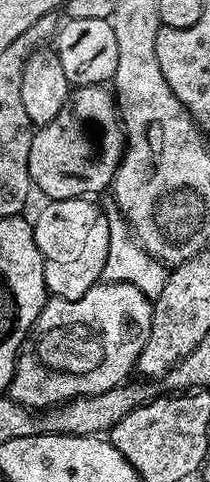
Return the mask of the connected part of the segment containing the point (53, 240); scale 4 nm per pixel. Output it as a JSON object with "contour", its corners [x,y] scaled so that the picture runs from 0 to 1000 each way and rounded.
{"contour":[[[433,409],[233,417],[210,425],[229,427],[200,429],[190,446],[152,461],[195,531],[243,550],[252,544],[267,552],[310,552],[381,585],[471,579],[514,527],[514,454],[486,448],[481,429]]]}

